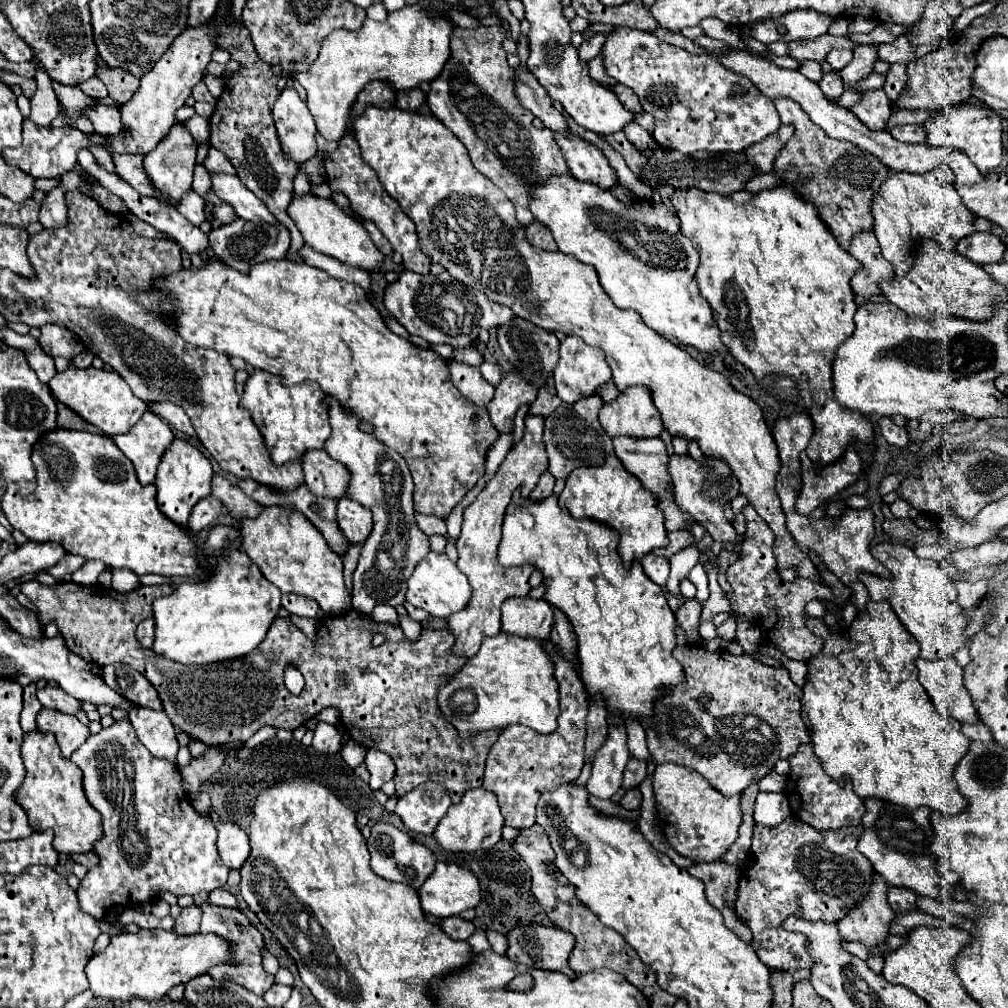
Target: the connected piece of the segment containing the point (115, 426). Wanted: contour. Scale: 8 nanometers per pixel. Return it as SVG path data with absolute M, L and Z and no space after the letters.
M71 364L65 372L55 374L51 378L49 388L59 402L69 406L73 412L77 412L81 418L85 418L93 426L97 426L107 436L125 434L131 426L137 424L137 420L147 410L147 404L139 400L137 396L133 396L131 388L119 374L107 372L107 370L95 370L93 366L87 370L79 370Z

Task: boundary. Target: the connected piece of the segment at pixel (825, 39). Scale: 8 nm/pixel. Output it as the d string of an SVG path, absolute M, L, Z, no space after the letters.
M819 36L815 40L795 40L789 44L789 56L793 60L797 60L797 64L801 66L807 60L815 60L815 62L823 62L827 52L833 48L855 48L857 44L853 44L847 36Z

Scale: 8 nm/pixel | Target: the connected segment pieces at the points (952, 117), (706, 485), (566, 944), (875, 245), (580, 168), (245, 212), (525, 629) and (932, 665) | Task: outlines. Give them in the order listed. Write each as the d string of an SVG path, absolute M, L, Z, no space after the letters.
M971 104L953 106L951 110L943 110L933 120L925 122L925 130L927 130L925 142L929 146L953 146L955 150L961 150L979 168L979 172L983 172L983 176L991 174L1001 164L1003 128L1001 128L1001 118L993 110L971 106Z
M673 454L669 458L669 468L675 482L675 498L679 500L679 506L691 512L691 516L697 516L697 522L711 534L715 542L741 544L743 536L737 534L733 524L725 518L725 504L737 496L737 484L731 476L731 470L727 470L727 464L723 464L721 460L705 458L705 466L701 466L691 456Z
M545 926L515 928L515 932L507 934L507 940L509 960L525 964L529 968L555 970L571 980L577 976L567 964L569 954L575 948L575 936L571 936L569 932Z
M861 232L851 240L849 254L861 262L861 270L851 280L851 290L855 296L861 296L865 300L871 300L881 294L879 282L891 280L893 268L891 264L881 256L879 242L873 236L873 232Z
M571 132L571 136L573 136L571 140L567 140L567 136L565 138L555 136L571 174L583 182L597 184L599 188L605 188L605 190L611 190L613 186L617 186L619 184L617 174L609 166L603 152L599 148L595 148L593 144L581 140L573 132Z
M209 172L209 176L215 196L229 204L239 218L255 224L277 224L275 216L271 216L267 206L253 192L249 192L247 186L243 186L239 176L229 176L223 172Z
M529 596L505 600L501 612L503 632L523 638L547 640L555 624L551 606L545 600L533 600Z
M917 660L919 682L943 714L949 710L961 724L975 724L979 720L971 696L963 684L963 668L951 660Z

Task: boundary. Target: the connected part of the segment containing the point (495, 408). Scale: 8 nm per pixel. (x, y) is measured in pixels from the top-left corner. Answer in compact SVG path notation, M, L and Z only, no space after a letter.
M517 370L503 376L503 380L495 386L495 396L487 406L489 418L495 428L503 432L513 430L513 416L521 404L533 404L537 398L537 390L521 378Z

